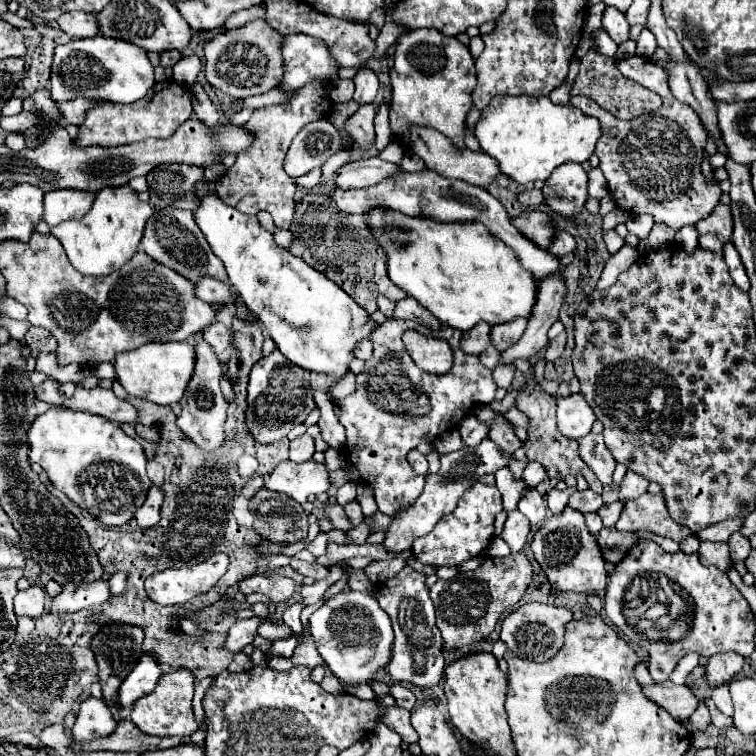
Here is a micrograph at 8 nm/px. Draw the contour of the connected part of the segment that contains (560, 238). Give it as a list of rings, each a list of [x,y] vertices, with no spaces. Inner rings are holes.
[[[557,230],[555,232],[555,238],[553,238],[553,244],[549,246],[553,254],[557,256],[567,256],[567,254],[573,254],[575,248],[577,248],[577,242],[575,238],[569,234],[569,232],[563,232],[563,230]]]

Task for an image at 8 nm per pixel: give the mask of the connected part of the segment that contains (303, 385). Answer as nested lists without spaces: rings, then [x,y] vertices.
[[[279,350],[261,358],[249,376],[247,396],[247,428],[257,442],[277,442],[287,436],[293,424],[305,422],[309,412],[315,408],[313,392],[309,386],[309,374],[299,366],[287,362]]]

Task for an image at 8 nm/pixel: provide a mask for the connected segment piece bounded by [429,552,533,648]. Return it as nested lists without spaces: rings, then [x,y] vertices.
[[[523,552],[505,558],[487,558],[477,570],[459,572],[449,580],[437,580],[431,586],[431,600],[437,612],[437,626],[443,634],[445,648],[461,648],[489,636],[499,616],[515,606],[533,576],[533,566]]]

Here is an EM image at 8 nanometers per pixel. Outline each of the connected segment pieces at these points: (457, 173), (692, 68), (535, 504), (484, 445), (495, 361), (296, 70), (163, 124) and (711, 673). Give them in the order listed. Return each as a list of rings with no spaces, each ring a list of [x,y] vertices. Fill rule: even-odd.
[[[415,128],[411,134],[411,150],[423,158],[423,162],[427,164],[429,170],[435,170],[437,174],[449,176],[449,178],[457,178],[457,180],[465,180],[469,184],[487,188],[489,184],[493,184],[493,180],[499,176],[499,164],[495,158],[491,158],[487,152],[471,152],[471,150],[457,150],[453,148],[451,140],[443,134],[439,134],[437,130],[427,130],[427,128]]]
[[[671,60],[665,66],[665,70],[669,72],[669,88],[671,88],[673,96],[677,100],[693,106],[693,110],[699,114],[703,126],[715,136],[717,150],[725,154],[725,146],[721,142],[719,128],[717,128],[717,108],[715,108],[715,102],[707,96],[709,88],[699,72],[699,66],[695,66],[693,62],[677,64]]]
[[[531,490],[525,498],[521,498],[517,510],[523,512],[531,524],[541,524],[545,520],[545,514],[547,514],[547,504],[537,490]]]
[[[485,438],[475,448],[461,448],[457,452],[443,454],[441,456],[441,468],[439,468],[439,472],[425,476],[425,486],[423,486],[423,492],[419,494],[419,498],[411,506],[395,512],[393,522],[385,530],[385,540],[383,540],[385,550],[393,552],[393,554],[409,550],[415,538],[421,538],[421,536],[429,534],[435,528],[435,524],[441,520],[441,516],[445,516],[449,510],[455,510],[455,506],[457,506],[459,498],[463,496],[463,492],[469,486],[473,486],[479,480],[481,474],[497,472],[499,468],[509,466],[511,460],[513,458],[505,456],[499,450],[499,446],[495,446],[495,442],[491,442],[489,438]]]
[[[495,346],[487,348],[485,352],[481,352],[479,358],[481,358],[481,364],[485,364],[485,366],[491,368],[491,370],[493,370],[495,366],[499,366],[499,362],[501,362],[501,354],[499,354],[499,350],[495,350]]]
[[[305,34],[285,36],[283,68],[283,90],[295,90],[313,80],[335,82],[339,78],[339,66],[331,62],[331,50],[327,50],[327,46],[323,46],[323,42],[319,42],[317,38]]]
[[[165,80],[153,86],[151,100],[141,100],[135,104],[99,102],[87,112],[85,120],[77,126],[79,136],[73,142],[75,146],[121,146],[149,138],[169,138],[191,116],[191,92],[175,80]]]
[[[735,652],[715,654],[709,658],[709,664],[707,664],[707,680],[717,686],[727,684],[731,676],[743,668],[743,664],[745,664],[745,658],[741,658]]]

